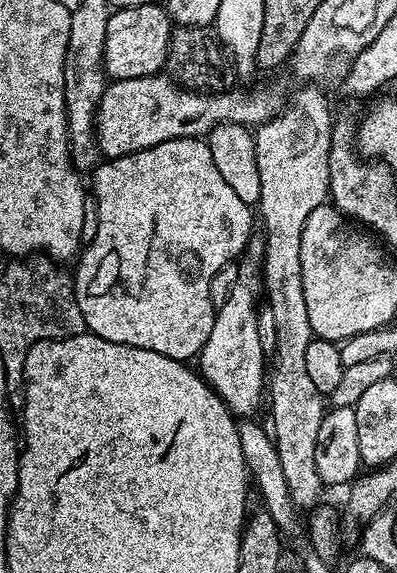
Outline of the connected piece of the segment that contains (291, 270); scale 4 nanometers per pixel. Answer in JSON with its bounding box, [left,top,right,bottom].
[254,93,333,511]

